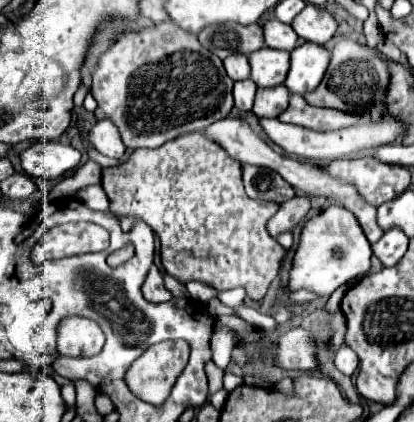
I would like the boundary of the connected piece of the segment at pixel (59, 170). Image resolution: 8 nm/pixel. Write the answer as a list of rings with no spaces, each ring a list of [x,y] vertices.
[[[35,141],[19,153],[19,159],[29,177],[59,179],[79,165],[81,153],[75,147],[57,141]]]

